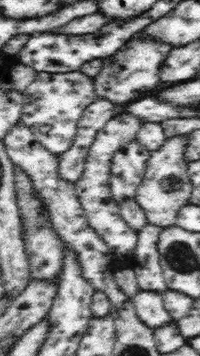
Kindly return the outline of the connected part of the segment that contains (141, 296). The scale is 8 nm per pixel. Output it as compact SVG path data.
M141 290L136 296L130 298L133 302L136 314L144 324L151 329L172 322L166 314L162 295L158 291Z

